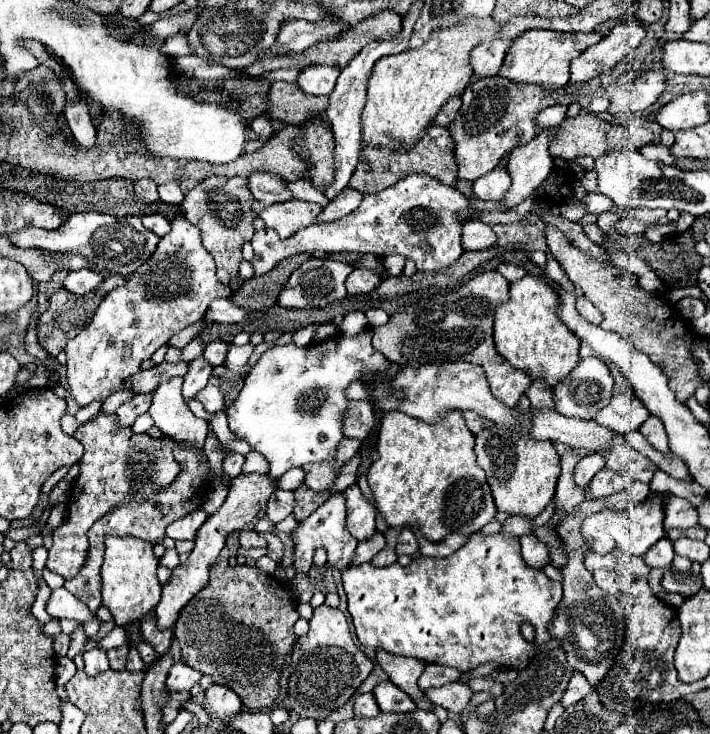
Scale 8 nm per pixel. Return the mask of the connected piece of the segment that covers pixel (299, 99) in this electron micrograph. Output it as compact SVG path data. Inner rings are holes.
M273 82L269 96L269 114L285 124L303 124L311 116L327 110L327 96L303 94L297 84Z

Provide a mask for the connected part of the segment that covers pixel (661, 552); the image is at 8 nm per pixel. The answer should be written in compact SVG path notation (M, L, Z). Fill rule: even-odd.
M661 538L643 558L651 568L659 568L663 572L671 572L673 570L673 558L675 558L673 542L669 538Z

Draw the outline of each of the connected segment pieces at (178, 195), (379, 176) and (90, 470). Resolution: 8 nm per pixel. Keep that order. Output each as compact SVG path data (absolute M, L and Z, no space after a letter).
M171 180L171 182L165 182L159 186L159 198L161 198L161 202L167 202L167 204L181 204L185 194L181 192L179 182Z
M431 124L413 148L389 150L389 148L381 148L381 146L365 146L359 152L359 164L357 164L357 170L353 172L353 176L349 180L349 186L359 188L361 192L367 192L367 194L377 194L383 188L395 184L399 178L405 178L413 172L423 172L423 174L437 178L439 182L443 182L447 186L455 186L457 164L453 158L453 140L451 140L447 128Z
M99 414L91 422L77 428L75 438L85 446L85 454L79 462L81 474L73 484L69 500L69 516L63 526L53 530L53 546L49 548L47 568L65 580L73 578L87 558L87 530L105 516L115 504L127 500L131 494L149 496L169 484L179 474L179 464L171 456L169 438L149 438L147 434L133 434L131 428L121 428L115 416Z

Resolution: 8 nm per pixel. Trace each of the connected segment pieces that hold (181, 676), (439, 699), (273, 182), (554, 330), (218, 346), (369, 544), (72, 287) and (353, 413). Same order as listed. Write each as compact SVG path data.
M177 662L171 666L169 670L169 676L167 676L167 688L169 690L191 690L195 684L199 684L201 680L201 672L183 664L183 662Z
M451 682L451 684L439 686L439 688L425 690L425 696L435 706L447 708L447 712L455 712L455 714L461 714L467 708L471 694L473 694L471 688L467 688L467 684L461 684L461 682Z
M253 172L249 176L249 190L253 192L255 200L261 200L265 204L293 200L293 194L287 188L287 182L281 176L271 172Z
M527 274L511 282L509 300L495 310L493 330L497 352L531 380L543 378L549 386L555 386L579 362L579 338L555 316L555 290L539 276Z
M211 342L211 344L207 344L203 356L205 356L205 360L207 360L211 366L221 366L223 360L225 360L227 348L229 348L227 342Z
M377 532L371 540L365 540L365 542L359 542L355 554L353 554L353 560L351 560L351 566L359 566L359 564L365 564L365 562L371 562L373 556L385 546L385 538L381 532Z
M83 268L83 270L77 270L77 272L69 272L65 282L63 282L63 288L73 292L73 294L77 294L77 296L81 296L81 294L91 292L101 282L103 282L103 276L99 276L93 270Z
M351 402L345 410L343 434L349 438L367 438L371 428L375 426L373 404L371 402Z

